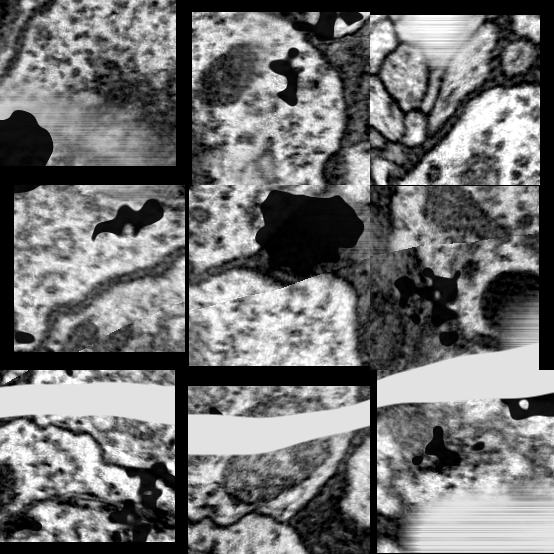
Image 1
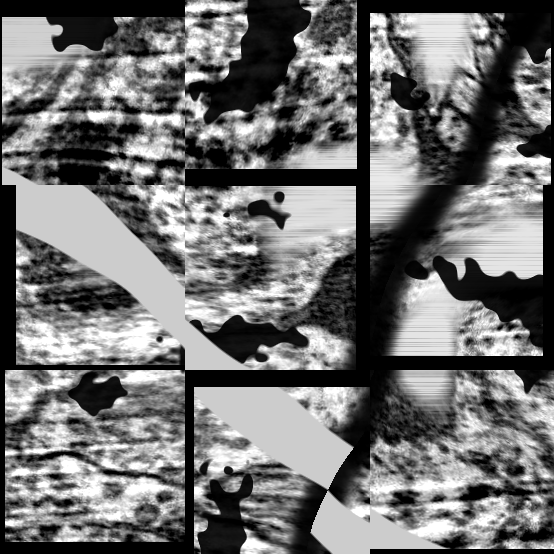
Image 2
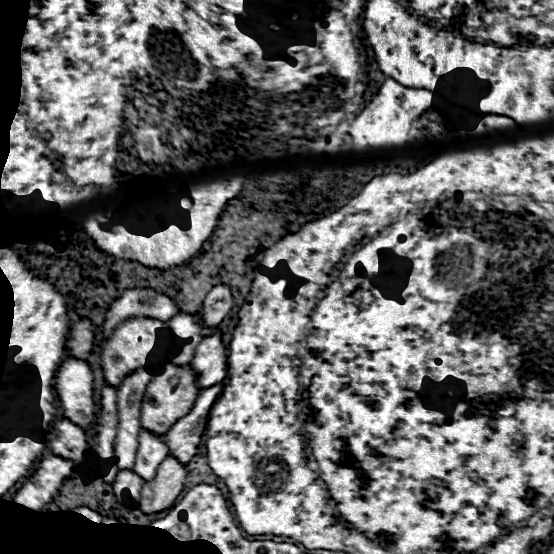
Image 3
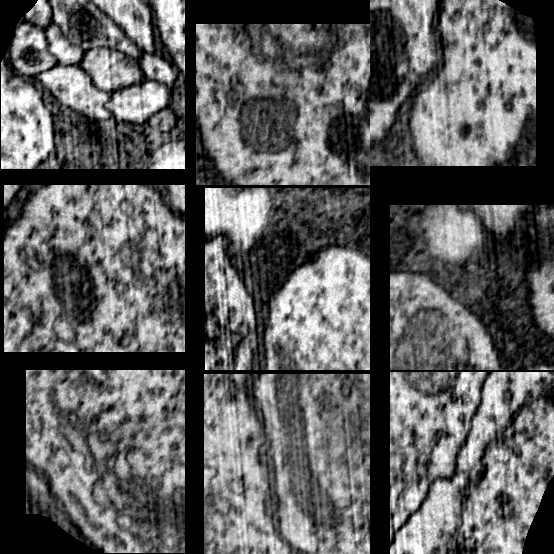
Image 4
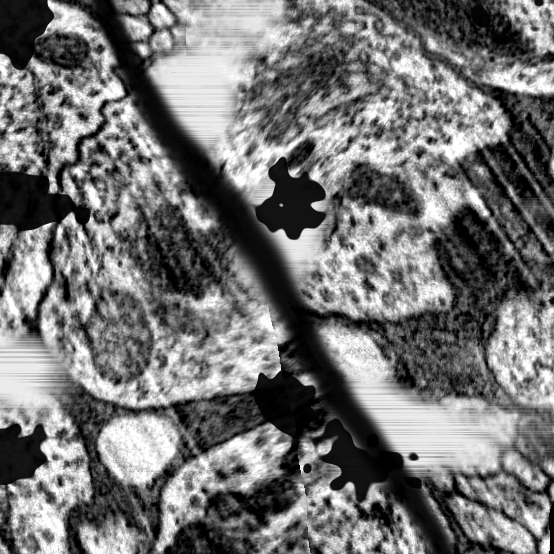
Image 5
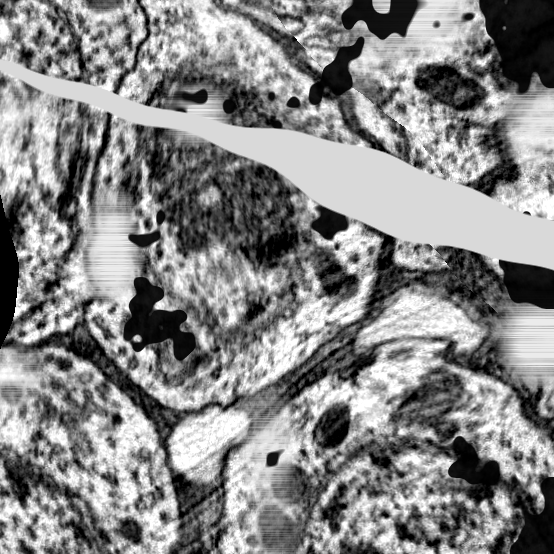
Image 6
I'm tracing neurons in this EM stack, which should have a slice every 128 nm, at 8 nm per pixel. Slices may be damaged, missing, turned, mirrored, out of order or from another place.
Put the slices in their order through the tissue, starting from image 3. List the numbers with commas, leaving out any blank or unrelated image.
3, 2, 1, 4, 5, 6

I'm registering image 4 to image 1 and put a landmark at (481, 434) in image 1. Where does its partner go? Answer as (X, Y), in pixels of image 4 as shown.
(437, 148)

